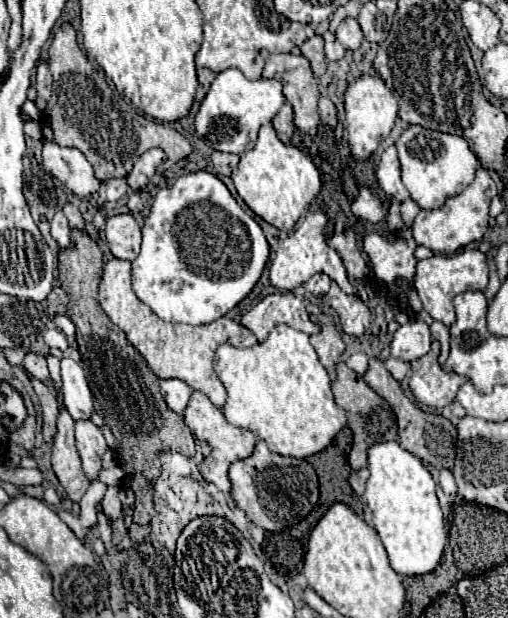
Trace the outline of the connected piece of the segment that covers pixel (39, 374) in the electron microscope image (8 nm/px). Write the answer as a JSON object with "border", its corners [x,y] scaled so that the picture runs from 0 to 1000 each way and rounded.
{"border":[[[51,573],[47,576],[47,602],[55,608],[63,608],[67,615],[79,615],[79,618],[94,618],[98,605],[94,605],[94,592],[91,592],[91,579],[87,576],[71,576],[71,573]]]}

